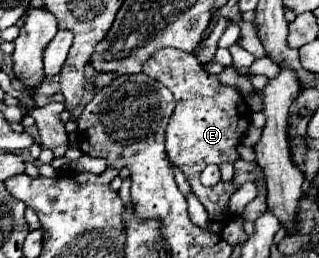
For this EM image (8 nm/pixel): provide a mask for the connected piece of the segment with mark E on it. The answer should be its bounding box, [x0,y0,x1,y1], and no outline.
[143,49,251,221]

